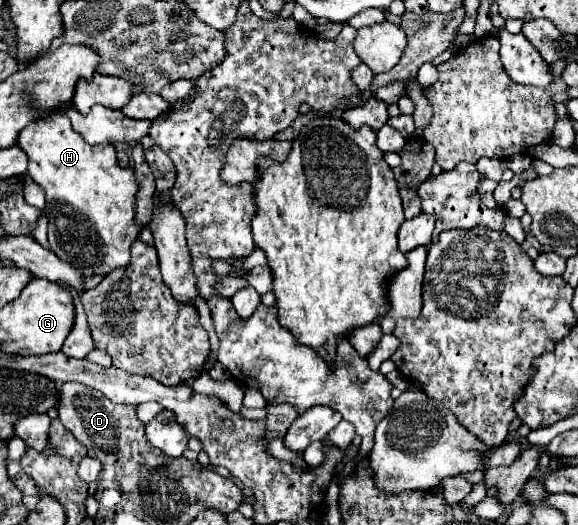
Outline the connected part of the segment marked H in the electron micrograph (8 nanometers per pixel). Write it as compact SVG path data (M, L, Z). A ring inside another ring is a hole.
M65 103L63 107L57 107L55 111L49 111L47 115L31 121L17 137L19 149L23 149L29 157L29 167L27 173L31 179L43 187L47 195L47 207L45 215L49 221L49 247L51 251L83 271L85 277L95 275L95 273L109 273L117 267L127 267L129 265L129 249L131 243L139 237L141 227L135 223L135 193L139 189L133 169L121 169L117 159L115 159L115 149L111 143L101 143L101 145L89 145L83 141L79 133L71 129L71 123L67 117L63 117L63 109L73 107L71 103Z

